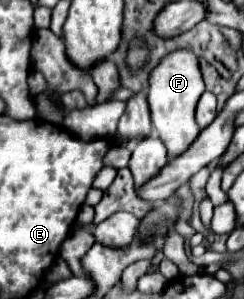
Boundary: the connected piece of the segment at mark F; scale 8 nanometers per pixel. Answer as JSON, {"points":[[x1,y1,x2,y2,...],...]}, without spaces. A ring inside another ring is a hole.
{"points":[[171,51,171,55,165,55,151,71,147,91,151,121,169,151,169,159,183,153,199,135,199,125,195,123,195,105,203,91,205,83,199,71,199,59,195,59,195,51]]}

